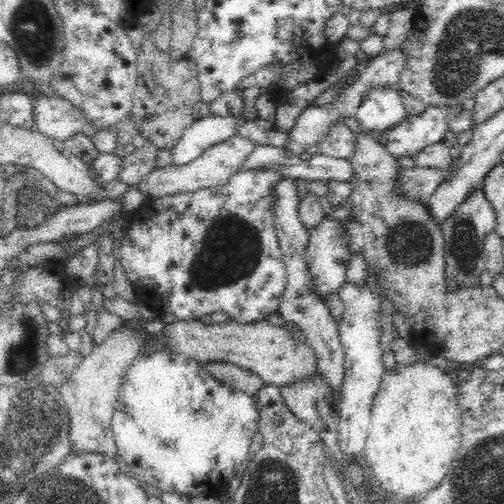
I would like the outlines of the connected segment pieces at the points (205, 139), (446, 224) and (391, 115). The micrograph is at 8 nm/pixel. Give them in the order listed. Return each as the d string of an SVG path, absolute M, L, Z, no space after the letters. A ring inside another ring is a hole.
M244 113L232 116L206 115L195 120L173 146L172 163L188 164L215 144L236 135L236 124L244 120Z
M482 186L475 188L440 224L444 236L444 275L450 289L478 287L480 274L486 270L482 246L486 238L495 232L496 211L486 199Z
M395 86L372 88L359 104L356 104L354 118L368 130L385 131L407 117L402 99L403 94Z

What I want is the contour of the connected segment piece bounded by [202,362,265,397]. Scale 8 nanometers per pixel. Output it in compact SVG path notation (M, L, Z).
M206 362L202 365L216 380L222 381L230 388L241 390L252 397L258 394L258 388L262 388L265 384L256 373L228 362Z

